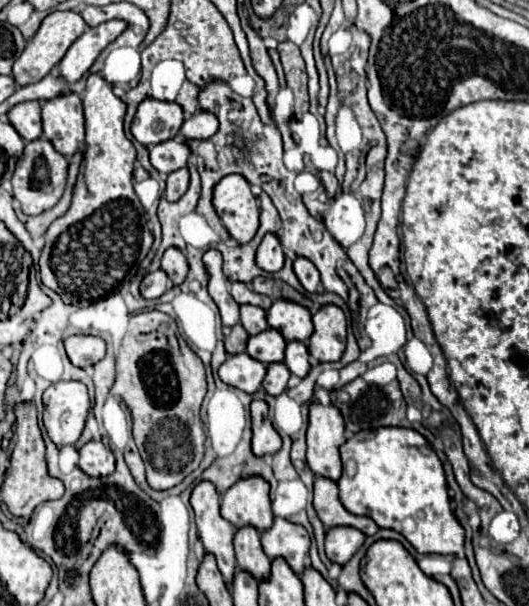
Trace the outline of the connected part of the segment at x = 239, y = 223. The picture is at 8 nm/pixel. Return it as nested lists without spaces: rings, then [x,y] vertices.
[[[241,175],[223,177],[213,189],[213,207],[237,243],[249,243],[259,229],[259,205]]]

